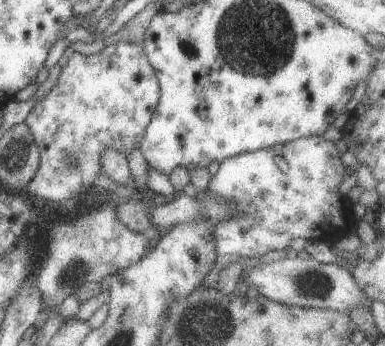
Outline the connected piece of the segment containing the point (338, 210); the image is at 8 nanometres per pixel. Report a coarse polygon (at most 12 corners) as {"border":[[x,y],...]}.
{"border":[[322,135],[222,160],[216,256],[253,262],[353,221]]}

